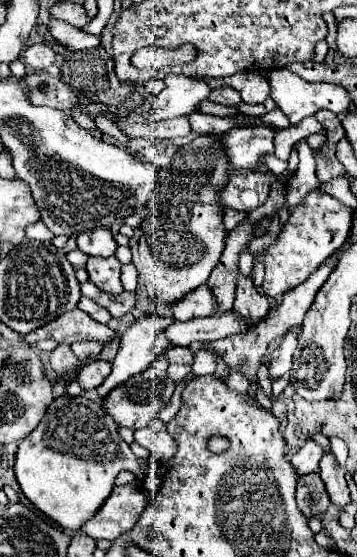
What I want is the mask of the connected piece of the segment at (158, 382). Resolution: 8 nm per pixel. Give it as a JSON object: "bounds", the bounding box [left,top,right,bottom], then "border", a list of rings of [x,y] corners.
{"bounds":[103,351,175,429],"border":[[[163,351],[145,371],[133,375],[133,379],[127,379],[125,383],[121,383],[121,387],[113,387],[113,391],[109,391],[109,395],[103,399],[103,407],[119,427],[141,429],[149,421],[153,421],[155,415],[171,401],[173,391],[175,383],[167,377],[167,359]]]}

